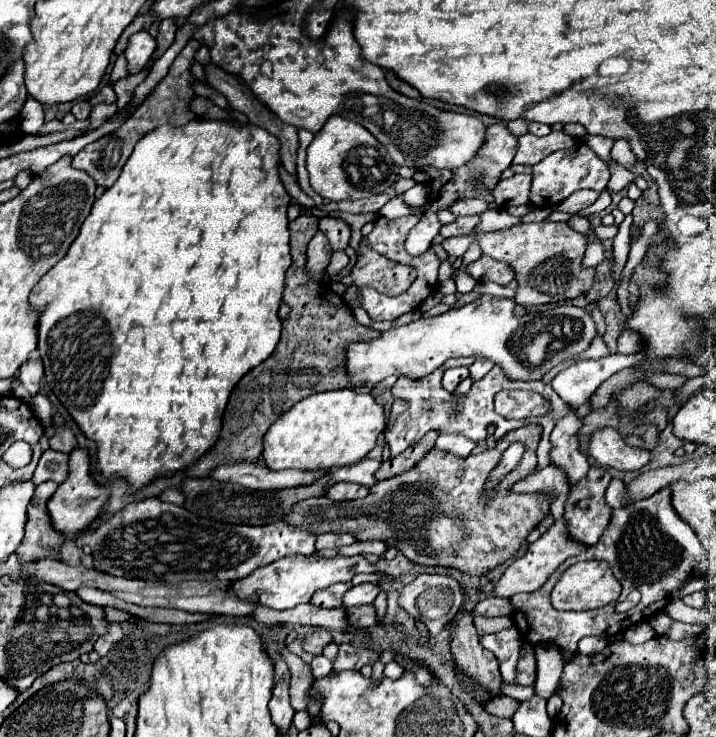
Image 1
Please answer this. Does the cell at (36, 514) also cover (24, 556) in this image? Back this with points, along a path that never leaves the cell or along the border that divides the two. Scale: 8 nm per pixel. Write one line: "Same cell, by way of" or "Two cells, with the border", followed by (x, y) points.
Same cell, by way of (34, 536)

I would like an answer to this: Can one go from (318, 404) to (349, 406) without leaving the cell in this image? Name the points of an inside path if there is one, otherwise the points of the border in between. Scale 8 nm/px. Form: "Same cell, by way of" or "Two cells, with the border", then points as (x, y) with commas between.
Same cell, by way of (336, 397)

